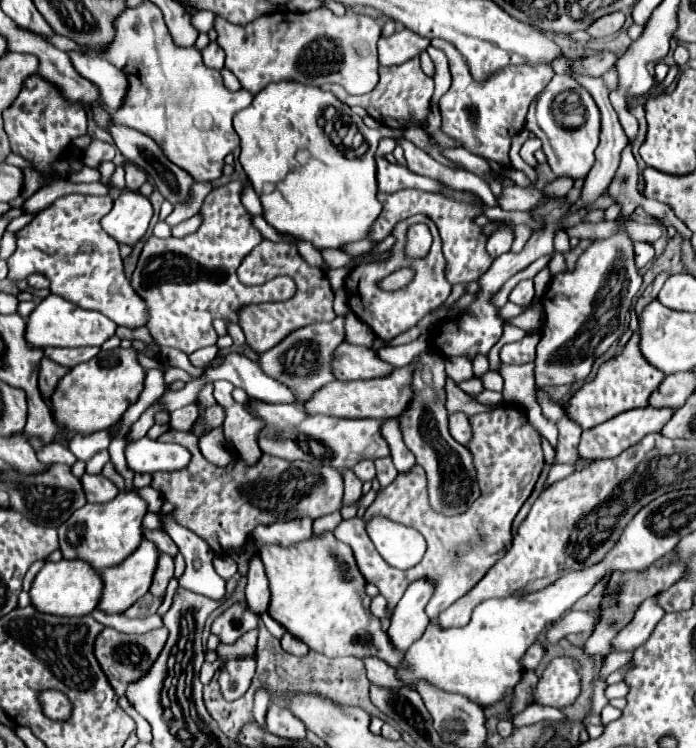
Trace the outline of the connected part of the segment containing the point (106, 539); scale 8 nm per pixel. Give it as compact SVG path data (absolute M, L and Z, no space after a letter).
M120 492L108 504L86 504L78 508L60 528L60 552L66 560L84 560L96 572L118 566L142 542L142 518L148 506L136 492Z

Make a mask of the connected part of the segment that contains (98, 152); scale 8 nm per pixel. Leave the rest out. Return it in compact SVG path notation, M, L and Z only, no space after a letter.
M94 140L86 150L84 150L84 164L98 168L100 162L104 160L112 160L116 154L116 146L104 140Z

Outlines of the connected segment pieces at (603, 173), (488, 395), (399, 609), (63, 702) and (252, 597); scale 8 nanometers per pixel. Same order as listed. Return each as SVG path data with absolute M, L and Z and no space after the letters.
M560 58L560 60L556 60L552 68L554 68L556 74L570 74L570 76L574 76L574 78L592 94L592 98L596 100L596 104L598 104L598 108L600 108L600 114L602 114L602 132L600 132L600 146L596 148L596 164L594 164L594 168L590 170L590 174L586 176L586 184L584 184L584 190L582 190L580 200L574 204L574 206L590 206L590 204L594 204L594 200L604 192L604 188L612 182L614 172L618 170L620 154L622 154L622 150L626 148L626 142L628 142L628 140L626 140L626 134L624 134L624 130L622 130L622 126L620 126L620 122L618 122L618 114L616 114L616 110L612 108L612 104L610 104L610 100L608 100L608 88L606 88L606 84L604 84L602 78L590 78L590 76L576 76L576 74L572 74L572 70L570 70L570 58Z
M484 390L480 394L472 394L474 400L482 402L482 404L496 404L496 402L502 402L502 394L500 392L490 392L490 390Z
M416 580L398 606L394 608L390 628L388 628L388 638L392 640L396 650L406 652L424 632L428 624L428 616L424 614L424 606L432 594L432 586L424 580Z
M46 690L40 694L40 702L44 708L44 714L54 720L64 720L70 716L70 702L68 698L58 690Z
M258 556L252 558L250 570L248 570L248 580L253 580L251 587L246 587L245 597L250 609L256 614L262 614L268 609L270 603L270 590L268 590L268 580L264 574L264 566Z

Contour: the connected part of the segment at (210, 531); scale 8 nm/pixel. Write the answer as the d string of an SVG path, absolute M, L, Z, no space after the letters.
M168 430L158 440L186 446L192 460L182 470L156 472L152 476L152 488L156 488L164 500L174 504L174 512L170 512L174 520L198 534L216 554L228 556L236 548L244 546L254 528L260 524L288 522L304 516L316 520L344 508L342 474L330 466L312 466L302 460L286 462L284 458L262 454L252 466L236 456L226 468L220 468L202 456L198 436L192 432Z

